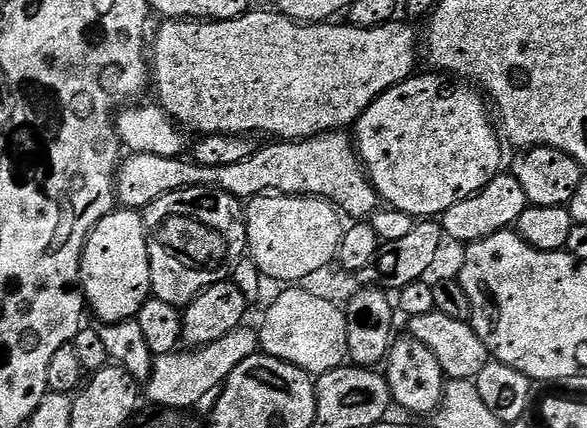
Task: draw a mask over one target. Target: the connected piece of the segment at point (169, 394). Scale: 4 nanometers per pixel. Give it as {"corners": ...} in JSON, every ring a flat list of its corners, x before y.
{"corners":[[240,325,237,330,230,331,209,346,156,355,153,373,145,383,148,402,154,406,188,410,194,408,193,405,201,402,208,394,208,397,214,394,241,361,258,352,259,332,254,326,247,326]]}

